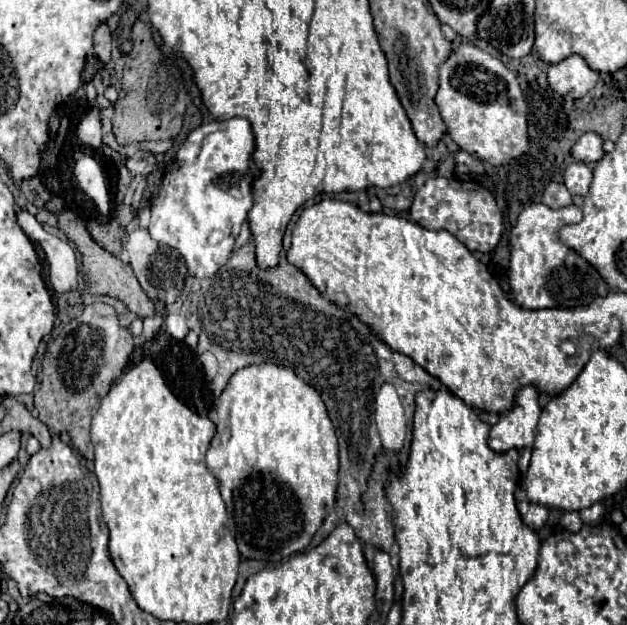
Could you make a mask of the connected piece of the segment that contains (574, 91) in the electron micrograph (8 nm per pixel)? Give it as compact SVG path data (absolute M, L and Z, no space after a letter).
M569 55L561 63L551 65L547 75L549 75L549 87L555 93L573 99L587 95L599 79L599 73L595 73L581 55Z

